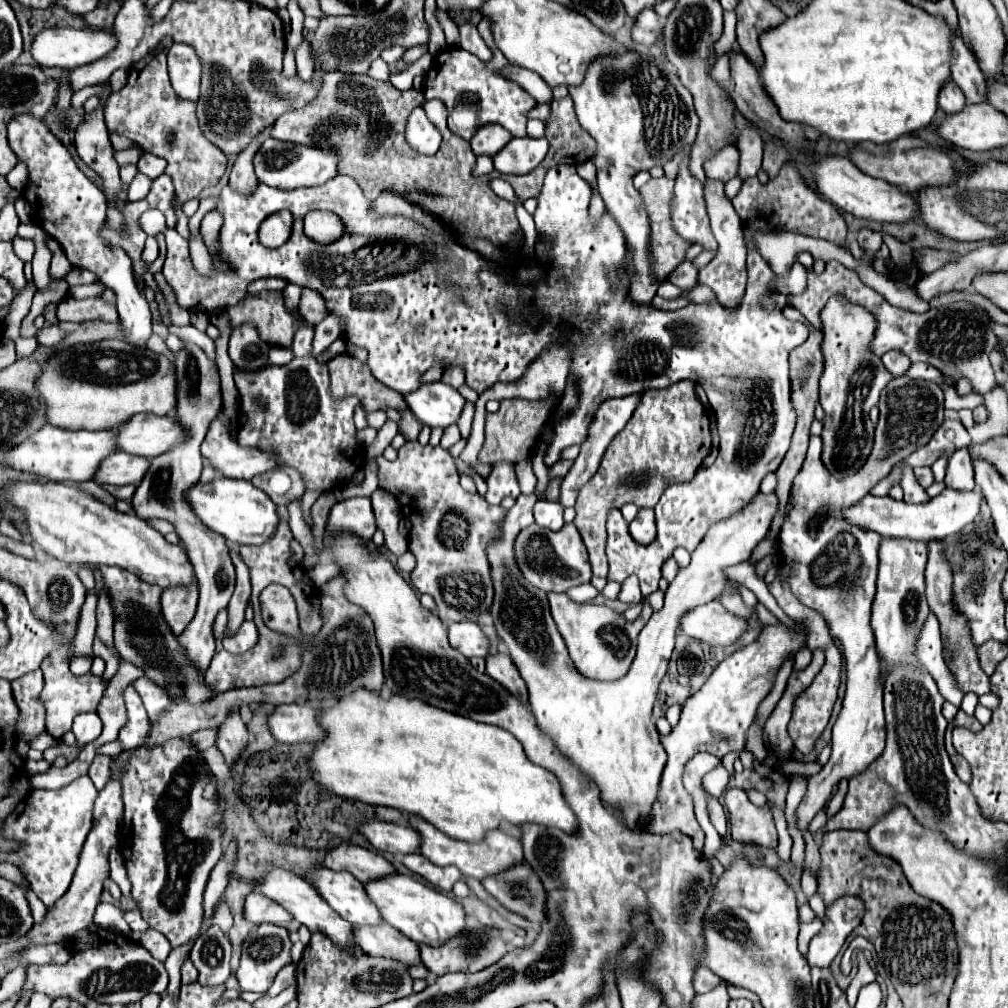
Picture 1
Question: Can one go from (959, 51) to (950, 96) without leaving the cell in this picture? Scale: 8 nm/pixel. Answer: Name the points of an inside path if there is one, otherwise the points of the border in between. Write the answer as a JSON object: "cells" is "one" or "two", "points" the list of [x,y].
{"cells":"two","points":[[951,79],[960,87],[961,93],[964,93],[967,103]]}

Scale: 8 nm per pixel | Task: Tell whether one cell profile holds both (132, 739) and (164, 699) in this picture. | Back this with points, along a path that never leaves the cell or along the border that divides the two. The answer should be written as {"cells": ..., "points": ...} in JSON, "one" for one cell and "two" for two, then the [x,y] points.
{"cells":"two","points":[[131,685],[135,686],[137,693],[140,695],[140,698],[144,703],[147,715],[149,716],[149,719],[152,723]]}

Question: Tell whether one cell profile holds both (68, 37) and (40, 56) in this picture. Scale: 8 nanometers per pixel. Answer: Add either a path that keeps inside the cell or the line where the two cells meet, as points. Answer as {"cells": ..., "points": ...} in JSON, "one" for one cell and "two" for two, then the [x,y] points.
{"cells":"one","points":[[55,46]]}

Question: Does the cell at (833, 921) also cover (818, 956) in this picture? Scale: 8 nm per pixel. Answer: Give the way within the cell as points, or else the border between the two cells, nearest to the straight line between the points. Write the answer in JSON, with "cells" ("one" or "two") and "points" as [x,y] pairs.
{"cells":"one","points":[[837,940]]}

